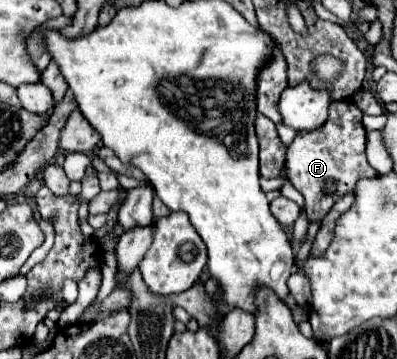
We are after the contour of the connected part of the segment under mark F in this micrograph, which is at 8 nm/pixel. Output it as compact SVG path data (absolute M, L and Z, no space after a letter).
M331 102L327 122L305 134L297 134L287 148L287 174L291 184L305 198L305 216L309 222L321 222L337 198L355 190L361 178L379 176L365 158L367 132L363 128L363 112L351 102Z

